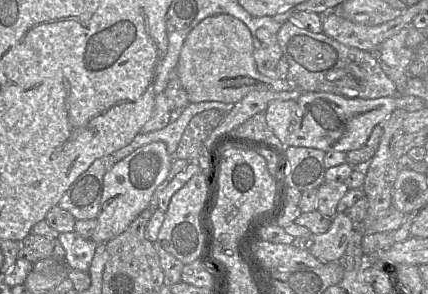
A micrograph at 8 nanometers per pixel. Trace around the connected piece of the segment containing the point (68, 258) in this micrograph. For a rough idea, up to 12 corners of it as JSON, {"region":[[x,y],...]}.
{"region":[[75,231],[60,233],[69,268],[88,272],[97,244]]}

